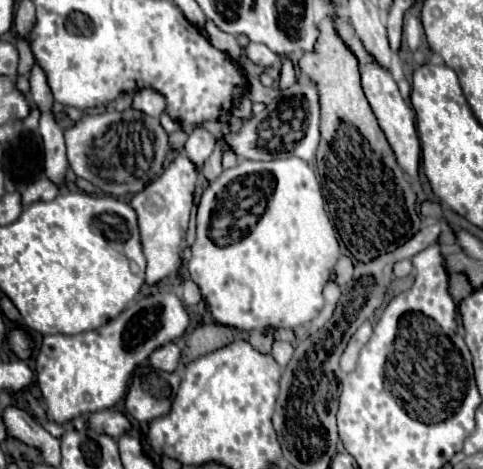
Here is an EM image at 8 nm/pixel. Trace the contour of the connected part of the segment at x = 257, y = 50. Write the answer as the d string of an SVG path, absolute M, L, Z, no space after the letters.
M249 44L249 46L245 48L245 56L247 56L251 62L255 62L255 64L259 64L259 66L265 66L265 68L273 66L275 60L279 58L277 54L273 54L273 52L271 52L267 46L263 46L263 44Z

